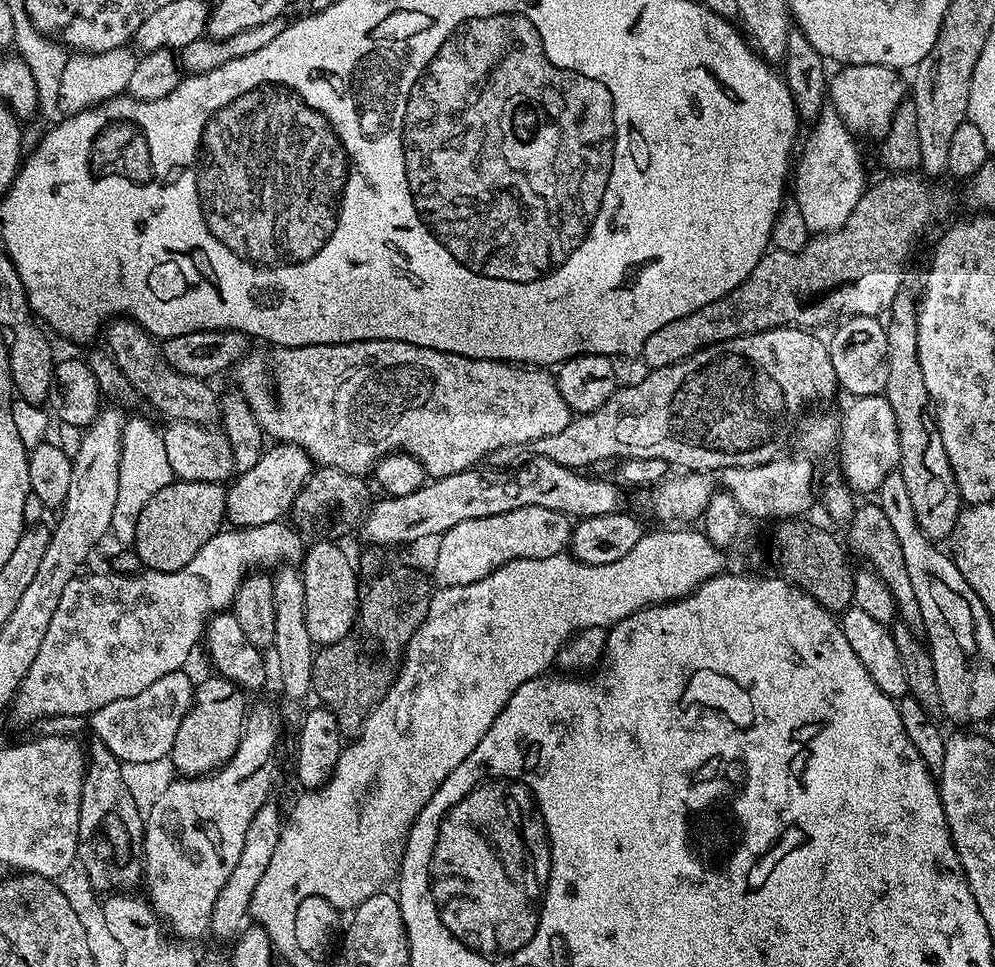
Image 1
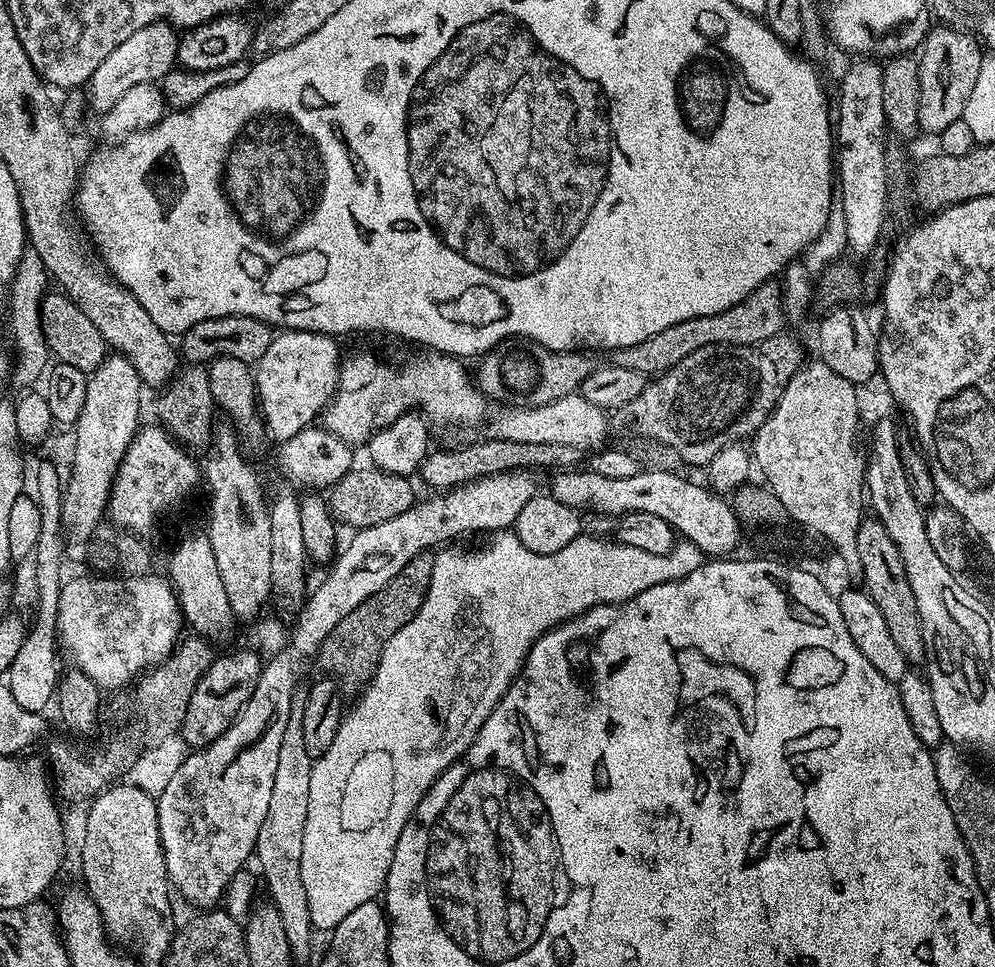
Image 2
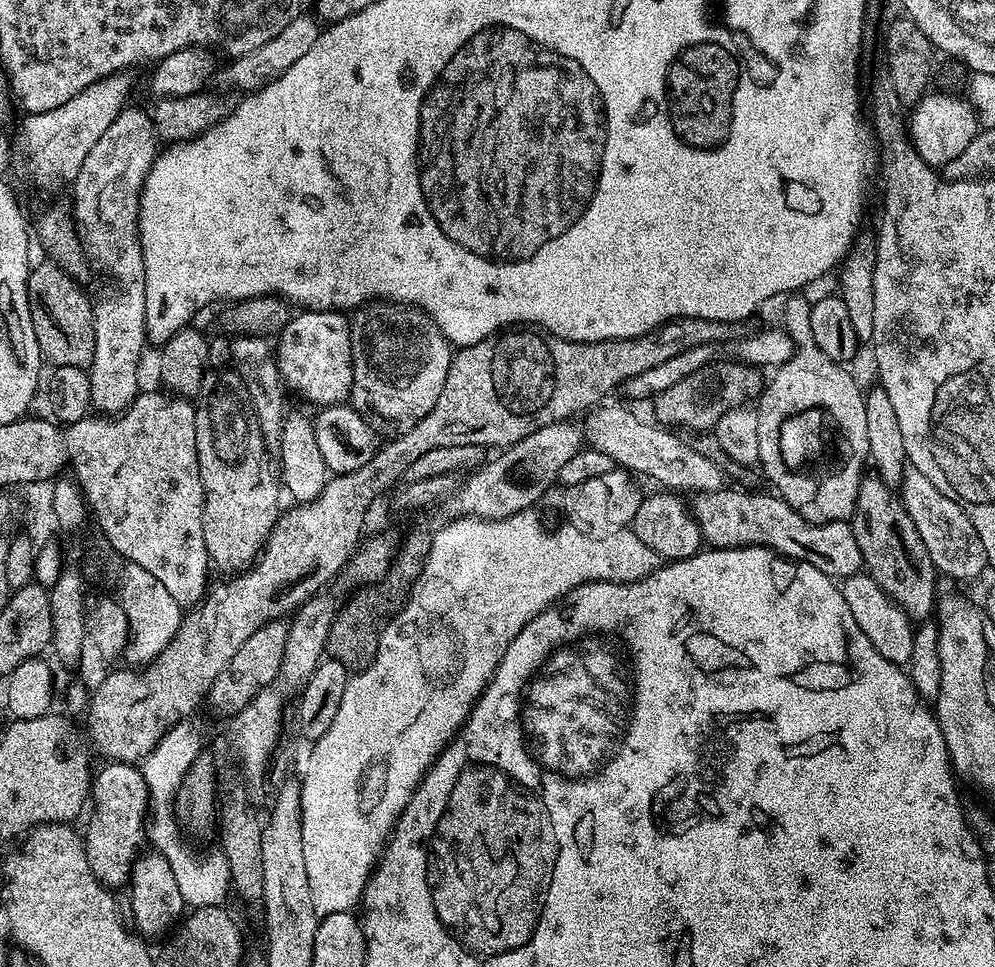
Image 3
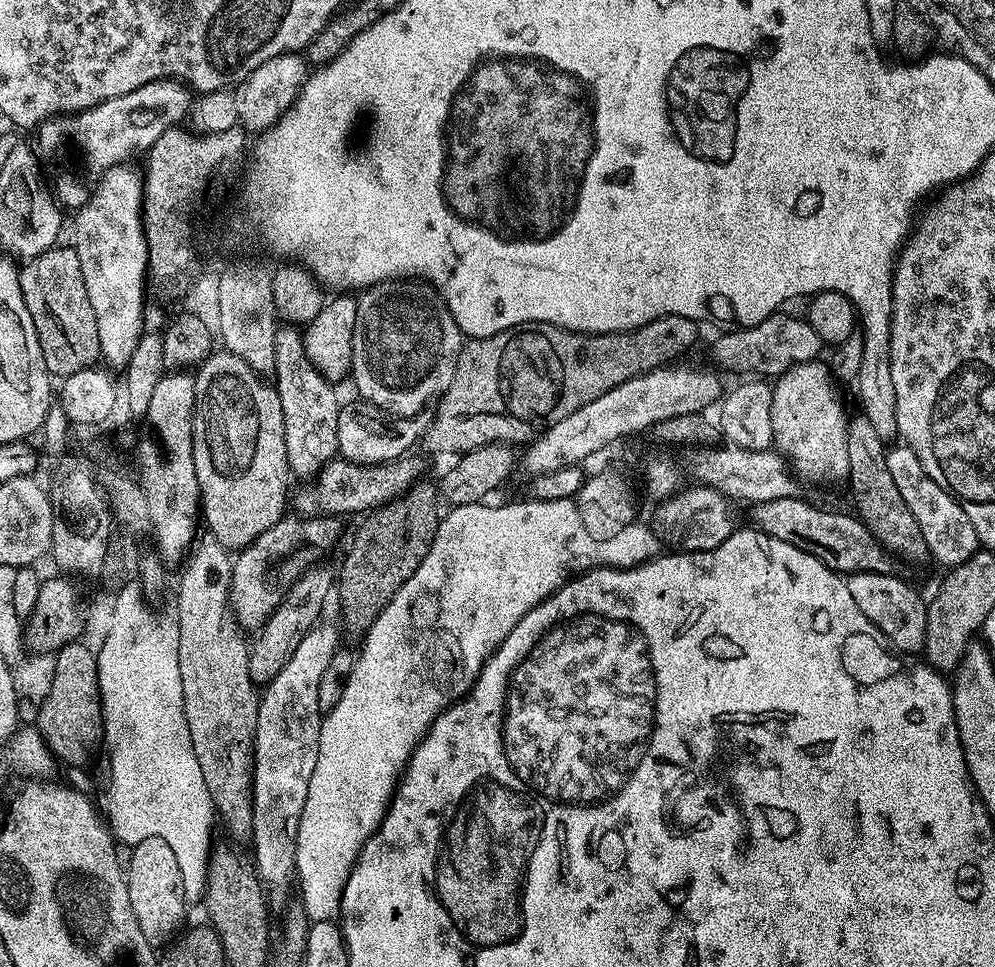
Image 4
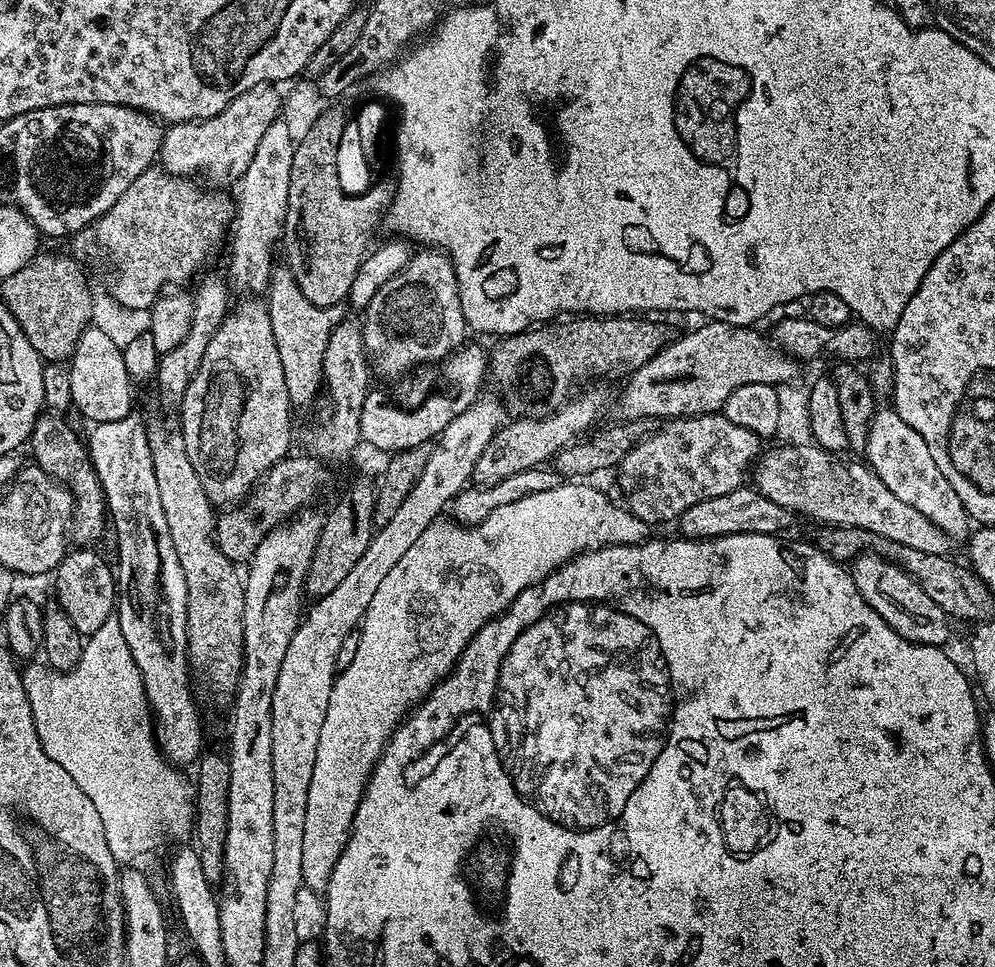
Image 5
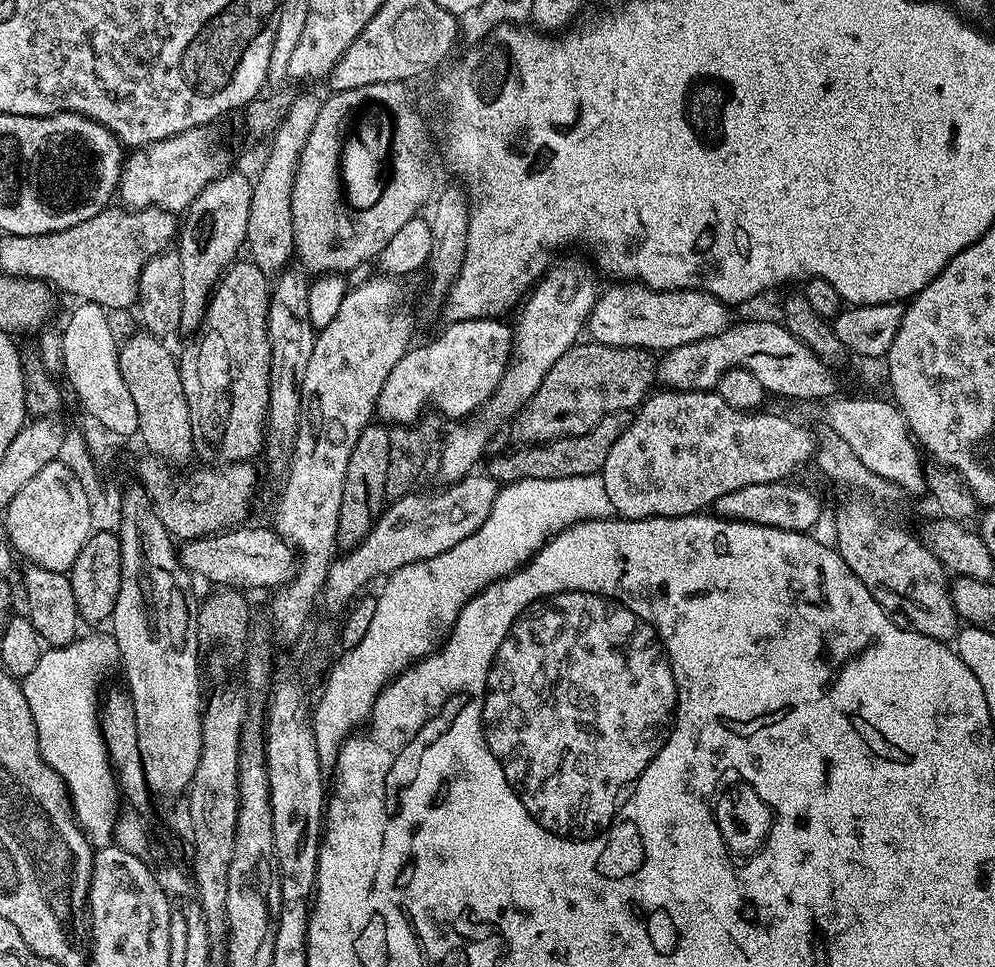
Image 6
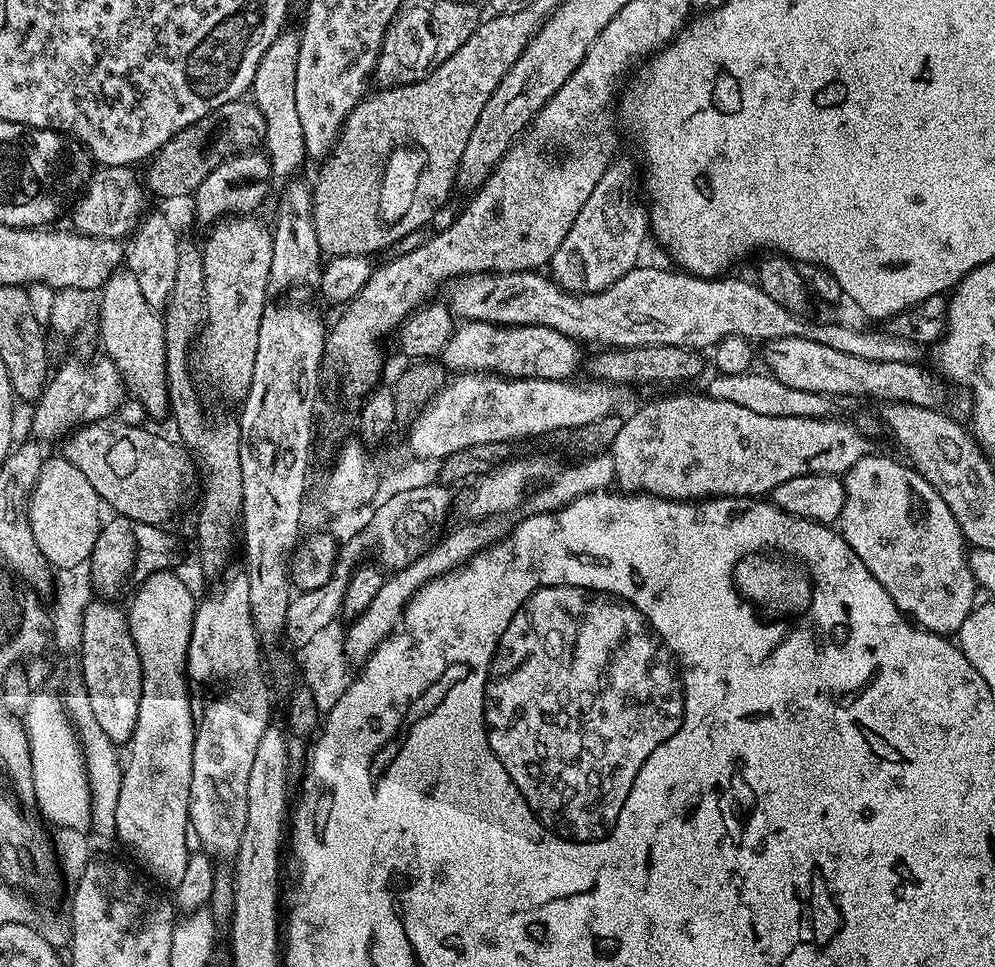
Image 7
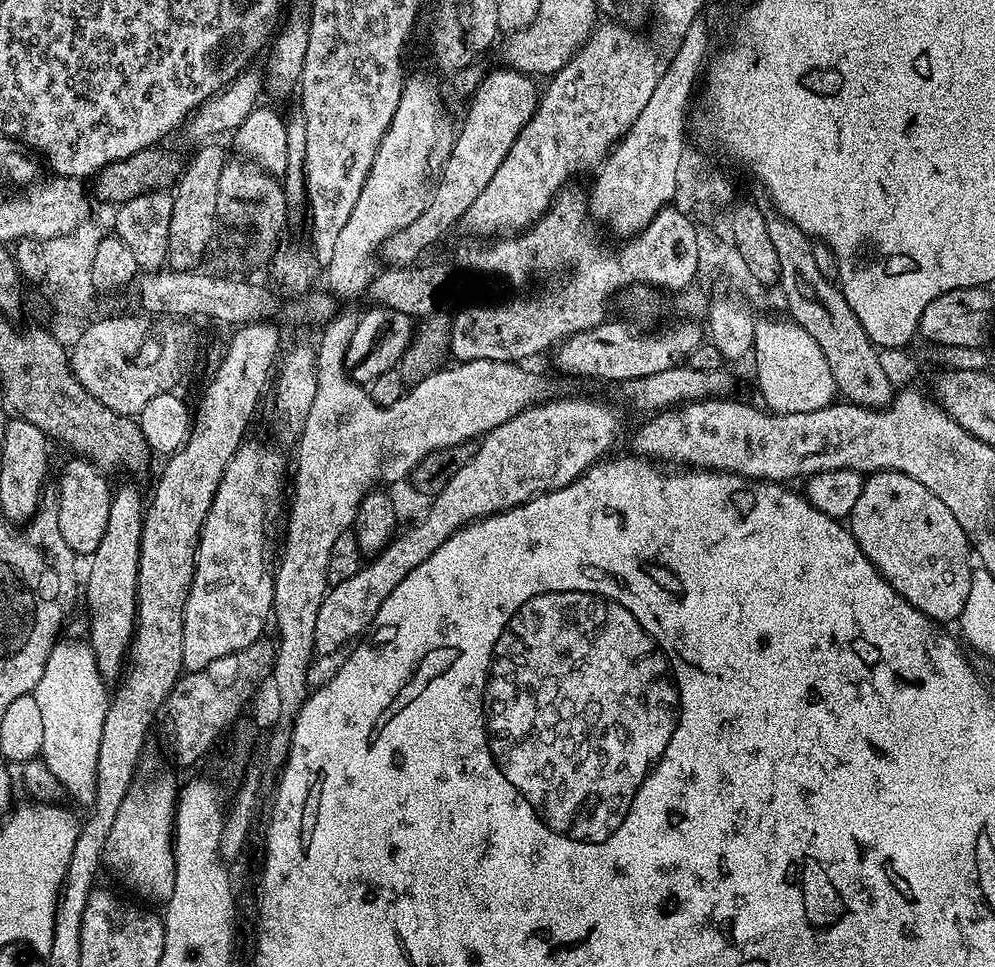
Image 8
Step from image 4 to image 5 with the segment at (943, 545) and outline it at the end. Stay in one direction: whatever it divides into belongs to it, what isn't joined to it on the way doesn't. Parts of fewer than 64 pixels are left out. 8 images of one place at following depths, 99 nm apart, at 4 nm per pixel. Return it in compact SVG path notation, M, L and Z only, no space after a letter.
M894 408L877 409L868 427L864 451L868 454L866 460L869 467L902 502L925 515L950 540L962 542L968 538L972 524L961 498L955 493L954 486L946 481L942 470L938 469L925 439L912 426L907 425Z

